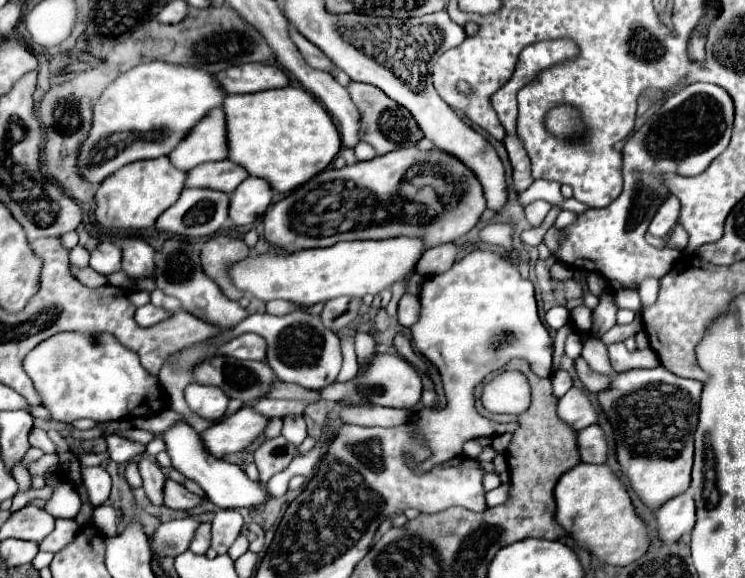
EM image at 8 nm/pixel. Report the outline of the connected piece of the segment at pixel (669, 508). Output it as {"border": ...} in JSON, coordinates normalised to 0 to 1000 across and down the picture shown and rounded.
{"border":[[[925,849],[898,863],[882,884],[882,926],[890,939],[911,936],[911,929],[919,919],[928,919],[930,908],[933,908],[933,867]]]}

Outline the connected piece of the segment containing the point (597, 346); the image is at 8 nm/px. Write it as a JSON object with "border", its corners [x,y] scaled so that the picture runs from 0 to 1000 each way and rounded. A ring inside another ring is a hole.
{"border":[[[799,583],[788,587],[788,593],[783,597],[783,614],[780,618],[801,645],[812,645],[812,649],[823,649],[826,645],[820,638],[820,628],[815,625],[815,600],[804,587],[799,587]]]}

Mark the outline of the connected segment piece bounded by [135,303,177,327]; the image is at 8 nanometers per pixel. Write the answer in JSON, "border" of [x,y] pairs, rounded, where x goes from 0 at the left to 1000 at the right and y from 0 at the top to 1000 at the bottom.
{"border":[[[197,524],[195,531],[187,531],[184,542],[181,542],[181,555],[189,562],[189,566],[205,566],[227,548],[232,548],[238,538],[224,538],[224,535],[213,535],[203,524]]]}

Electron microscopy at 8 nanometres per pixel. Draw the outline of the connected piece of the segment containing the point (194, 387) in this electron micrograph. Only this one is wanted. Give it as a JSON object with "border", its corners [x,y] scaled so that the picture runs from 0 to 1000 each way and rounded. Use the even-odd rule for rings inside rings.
{"border":[[[256,663],[248,670],[248,694],[256,704],[256,711],[281,728],[297,725],[307,697],[305,683],[297,673],[267,663]]]}

